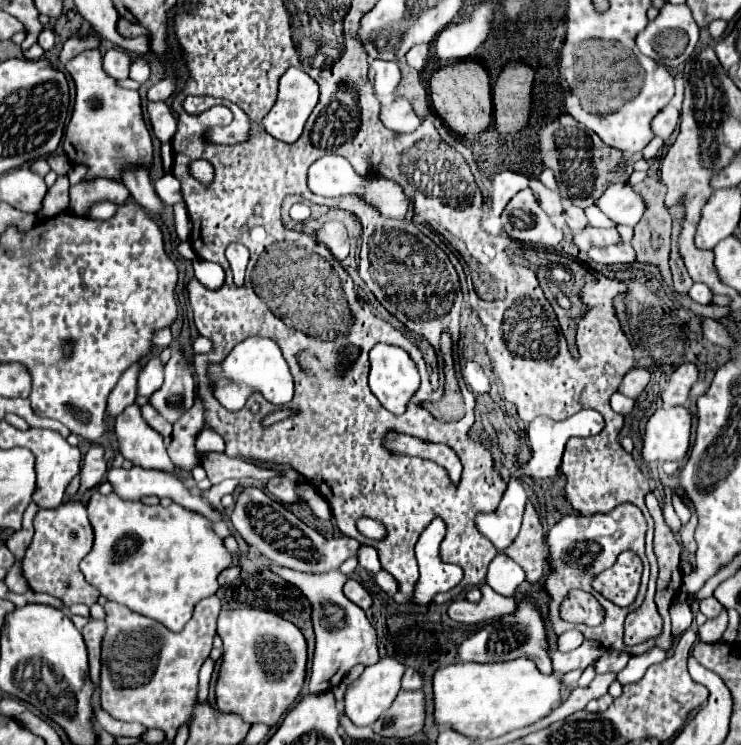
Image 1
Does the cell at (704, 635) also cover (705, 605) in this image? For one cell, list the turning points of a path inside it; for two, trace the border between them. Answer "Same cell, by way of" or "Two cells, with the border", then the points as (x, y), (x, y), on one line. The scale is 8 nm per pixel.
Two cells, with the border (708, 619), (717, 618), (717, 616), (721, 614), (721, 611), (724, 607)

